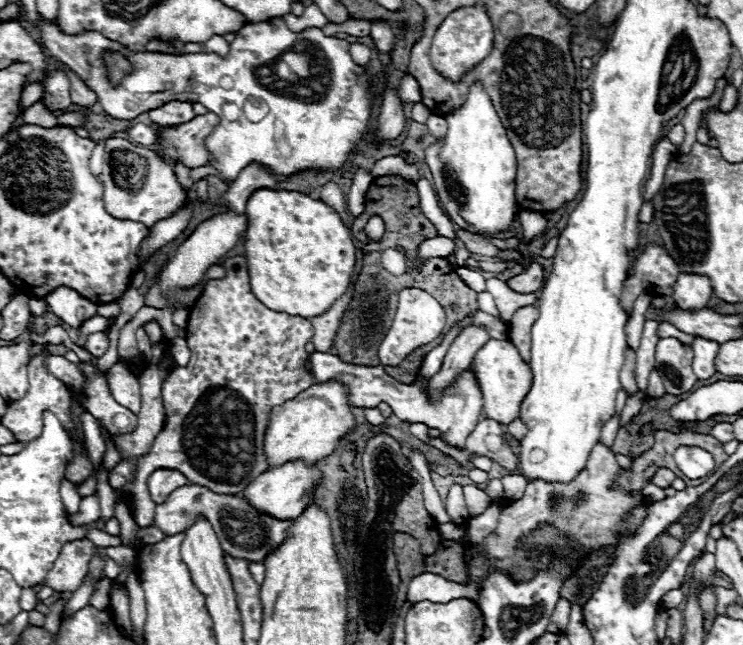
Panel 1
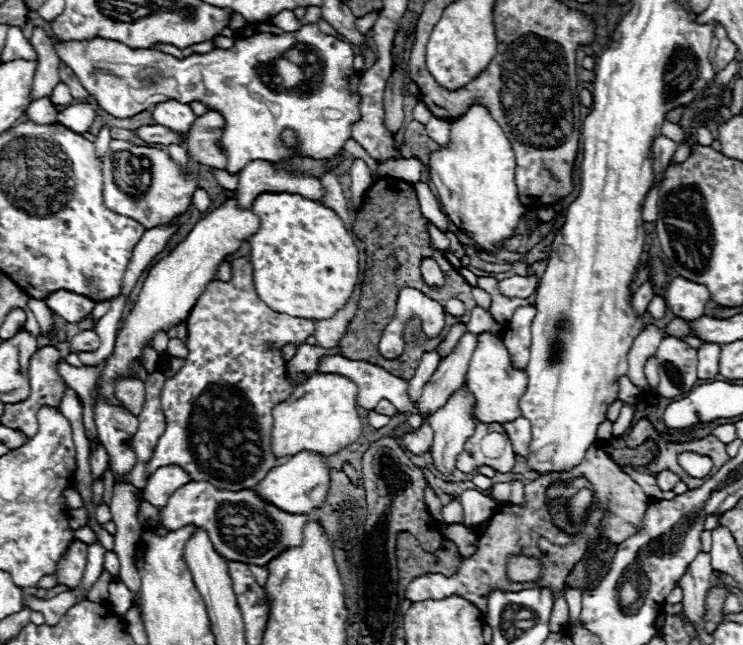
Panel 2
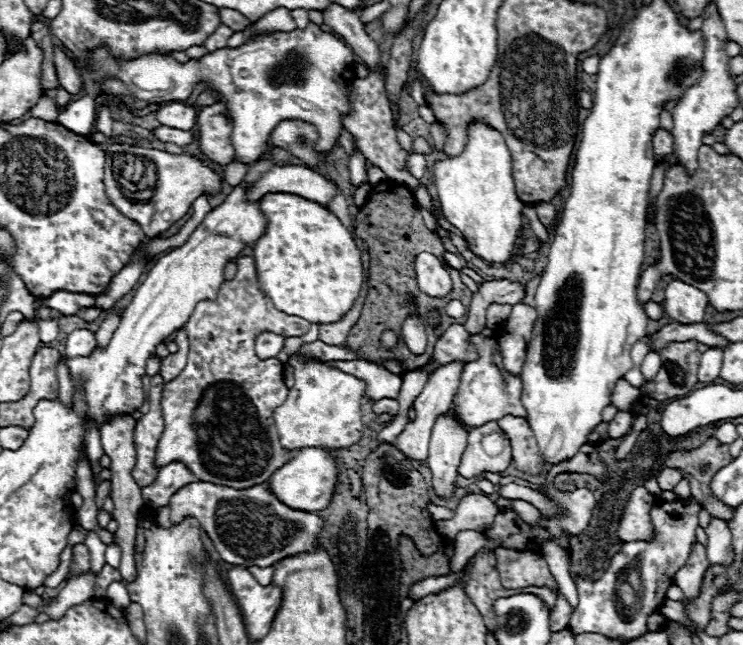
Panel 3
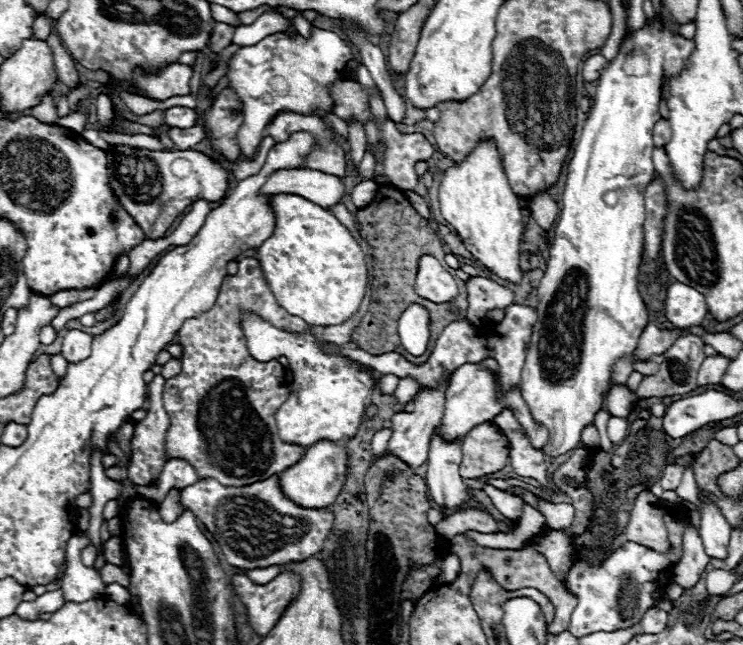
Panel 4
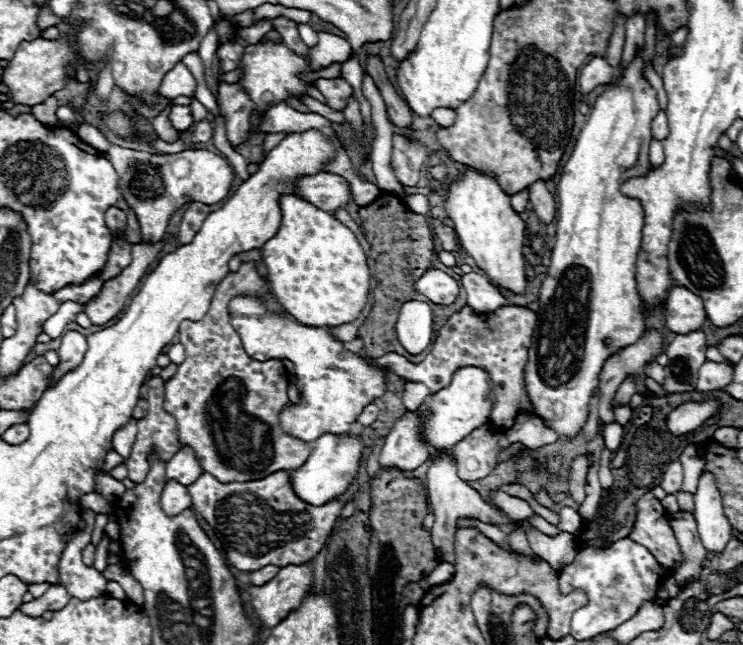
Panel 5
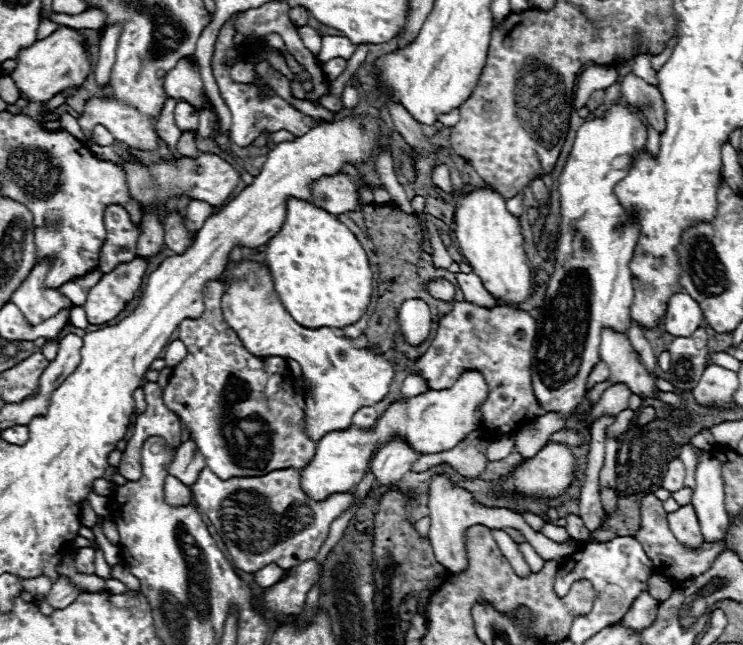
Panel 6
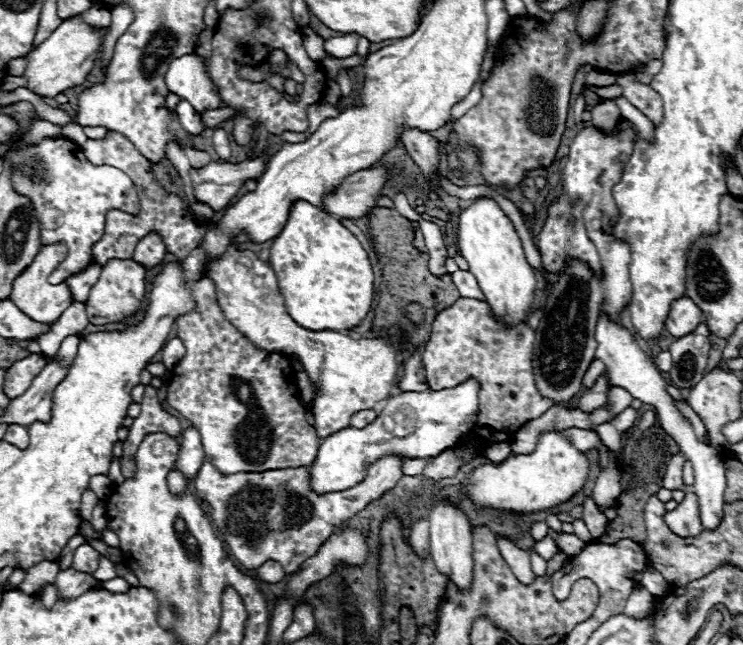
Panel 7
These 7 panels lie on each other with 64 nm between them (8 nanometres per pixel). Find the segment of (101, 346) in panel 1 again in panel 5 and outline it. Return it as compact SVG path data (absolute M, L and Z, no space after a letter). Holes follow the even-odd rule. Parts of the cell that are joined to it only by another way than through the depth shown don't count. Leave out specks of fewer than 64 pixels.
M70 330L70 332L66 332L66 334L62 336L62 344L60 344L60 348L58 348L60 366L58 366L58 368L54 370L54 374L52 374L54 384L56 384L68 370L76 368L76 366L82 362L86 350L88 350L88 340L86 340L84 334L76 332L76 330Z

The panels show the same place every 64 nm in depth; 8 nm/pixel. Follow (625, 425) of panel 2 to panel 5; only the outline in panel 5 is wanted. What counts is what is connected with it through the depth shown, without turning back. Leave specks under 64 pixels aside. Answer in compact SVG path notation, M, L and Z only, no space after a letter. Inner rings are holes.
M612 422L612 424L608 424L608 426L604 428L604 442L606 442L606 446L608 446L612 452L620 446L622 436L624 436L624 428L622 428L618 422Z

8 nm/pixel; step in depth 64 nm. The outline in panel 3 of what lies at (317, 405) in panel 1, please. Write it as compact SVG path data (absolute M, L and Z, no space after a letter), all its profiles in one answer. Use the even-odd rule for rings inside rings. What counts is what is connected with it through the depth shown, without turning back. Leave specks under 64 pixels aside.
M296 356L288 360L294 366L296 382L290 388L286 402L274 408L274 424L280 446L286 450L324 448L340 450L356 444L362 436L362 396L366 384L338 368L328 368L324 362L300 362Z

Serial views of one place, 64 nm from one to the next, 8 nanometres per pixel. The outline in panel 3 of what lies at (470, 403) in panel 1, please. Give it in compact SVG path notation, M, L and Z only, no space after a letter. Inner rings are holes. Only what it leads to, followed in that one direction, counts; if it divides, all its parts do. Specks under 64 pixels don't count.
M330 360L330 366L340 368L342 372L348 372L360 380L366 382L364 398L376 402L382 398L398 398L402 388L402 376L388 372L382 366L376 366L368 360ZM452 408L440 414L432 428L428 468L432 472L434 492L444 498L448 498L452 494L452 488L456 486L454 482L458 478L458 464L466 448L468 432L470 428L460 424Z

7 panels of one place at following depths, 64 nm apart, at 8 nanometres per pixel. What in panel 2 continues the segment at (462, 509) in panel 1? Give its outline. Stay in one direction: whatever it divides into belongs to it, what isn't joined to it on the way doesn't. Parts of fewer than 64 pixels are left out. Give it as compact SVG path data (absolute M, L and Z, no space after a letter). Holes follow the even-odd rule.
M456 496L454 500L450 500L444 508L442 508L442 516L444 522L462 522L464 520L464 512L462 512L462 504L460 504L460 496Z

